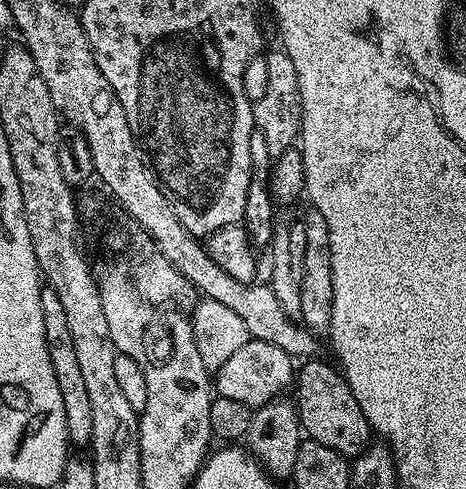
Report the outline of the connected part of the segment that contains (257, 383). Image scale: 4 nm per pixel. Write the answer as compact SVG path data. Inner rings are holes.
M250 338L246 344L239 346L239 350L235 350L235 354L231 354L231 358L223 364L215 372L215 392L217 396L223 398L231 398L231 402L243 402L250 410L262 408L265 404L269 404L272 400L284 397L285 392L294 387L295 384L295 360L283 350L279 350L279 346L271 346L271 342L263 342L262 340L254 340Z

